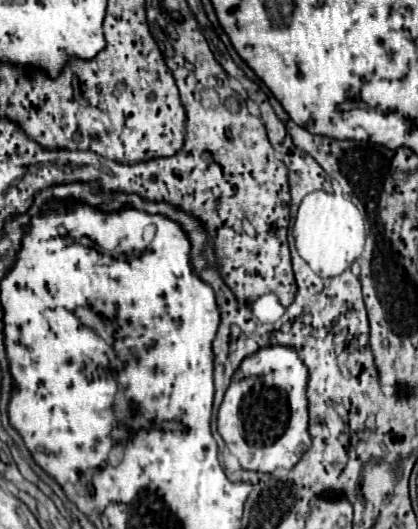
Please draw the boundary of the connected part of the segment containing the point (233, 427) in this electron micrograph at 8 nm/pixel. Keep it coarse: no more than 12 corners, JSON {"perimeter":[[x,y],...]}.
{"perimeter":[[294,348],[244,358],[218,432],[244,470],[310,448],[308,370]]}

